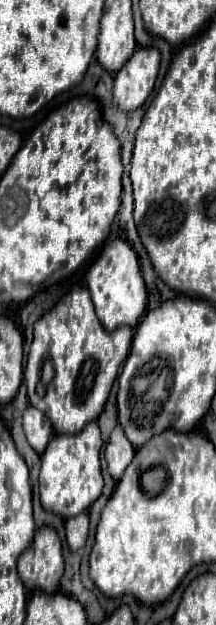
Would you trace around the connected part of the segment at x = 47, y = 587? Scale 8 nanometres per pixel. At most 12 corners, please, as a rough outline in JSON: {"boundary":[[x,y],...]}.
{"boundary":[[37,529],[19,557],[23,585],[57,593],[63,569],[55,529]]}

